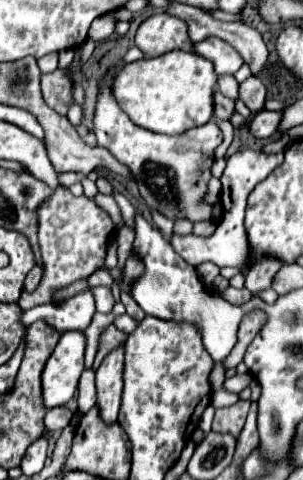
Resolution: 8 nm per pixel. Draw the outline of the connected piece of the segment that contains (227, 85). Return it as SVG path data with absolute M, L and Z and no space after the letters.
M219 76L219 80L217 80L217 88L225 94L225 96L229 96L231 100L237 100L237 96L239 96L239 84L237 84L237 80L233 78L233 76Z

